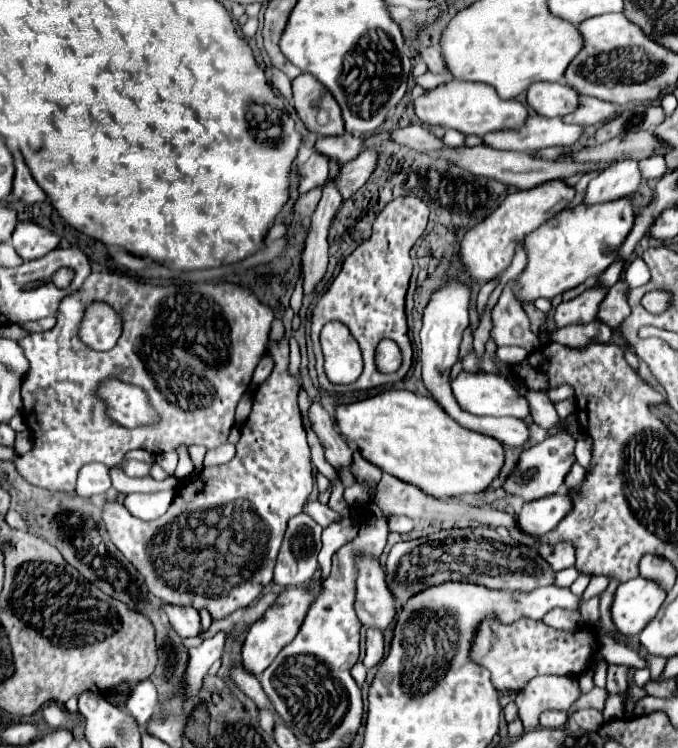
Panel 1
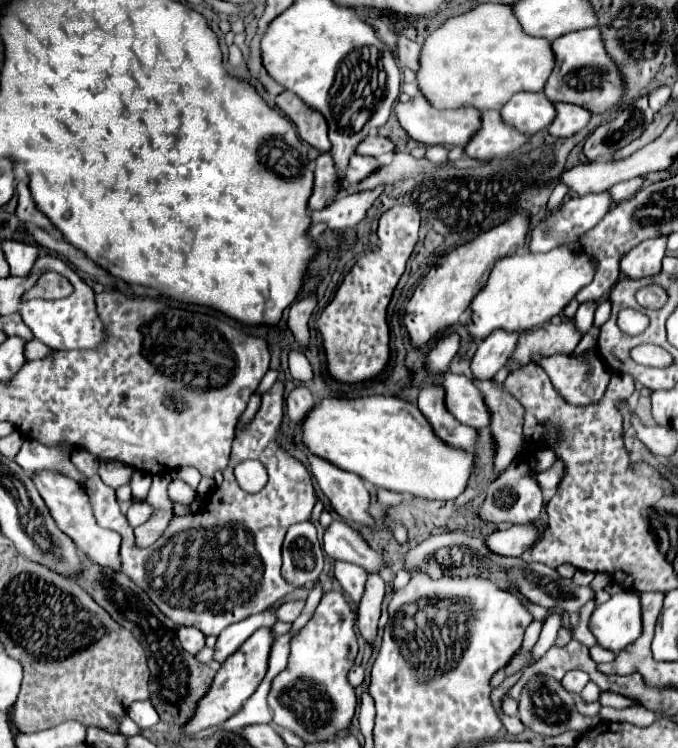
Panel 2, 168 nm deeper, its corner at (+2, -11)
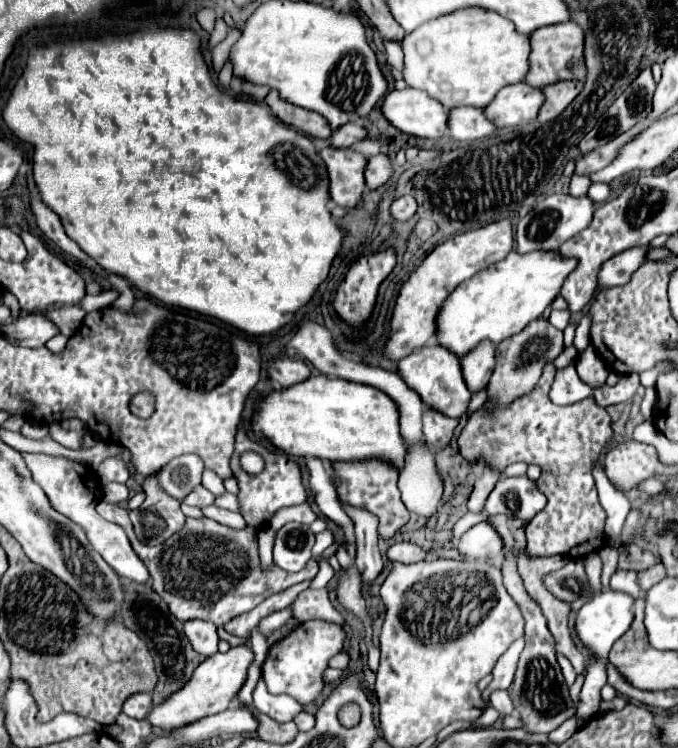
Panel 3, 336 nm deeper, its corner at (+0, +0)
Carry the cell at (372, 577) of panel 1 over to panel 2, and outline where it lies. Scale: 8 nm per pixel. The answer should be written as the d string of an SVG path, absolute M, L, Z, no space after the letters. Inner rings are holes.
M336 561L334 563L334 575L342 587L342 591L354 599L354 603L360 601L362 593L364 593L364 585L368 579L368 573L354 563L346 563L346 561Z

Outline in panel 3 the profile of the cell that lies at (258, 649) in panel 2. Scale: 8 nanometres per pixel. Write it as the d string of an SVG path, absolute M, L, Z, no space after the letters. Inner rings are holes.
M248 644L234 646L226 654L216 652L216 654L208 656L194 670L194 676L186 682L186 686L176 692L176 696L170 696L170 700L162 702L160 706L156 706L150 712L150 716L148 716L150 724L160 726L164 730L172 730L172 728L182 728L186 724L192 724L196 720L202 720L206 716L226 710L230 706L230 702L236 698L236 694L240 692L240 688L244 686L246 676L248 676L248 668L252 662L254 662L254 652Z

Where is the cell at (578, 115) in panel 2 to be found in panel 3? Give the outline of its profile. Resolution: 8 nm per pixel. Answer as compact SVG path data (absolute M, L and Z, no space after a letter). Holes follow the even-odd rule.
M560 82L560 84L550 84L546 88L542 88L546 100L540 108L540 116L538 120L540 122L550 122L554 118L558 118L568 106L570 102L582 92L582 86L584 84L578 84L578 82Z

